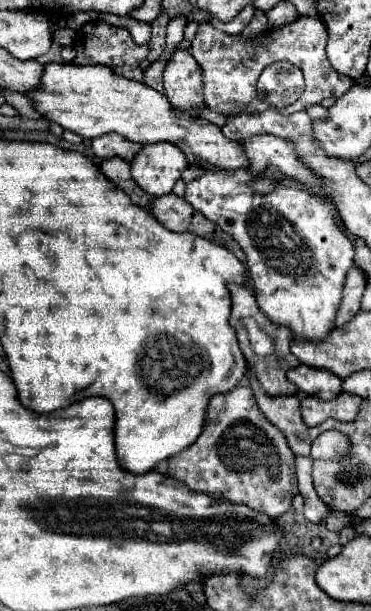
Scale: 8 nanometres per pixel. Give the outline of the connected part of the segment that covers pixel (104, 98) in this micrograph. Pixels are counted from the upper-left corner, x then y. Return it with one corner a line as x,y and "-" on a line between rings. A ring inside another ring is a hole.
45,64
41,82
43,90
35,90
29,96
35,102
37,112
83,138
117,132
139,144
171,142
183,150
189,166
197,166
201,170
233,172
237,168
249,168
243,146
223,136
219,126
201,118
191,120
191,116
183,116
183,112
179,112
179,108
171,108
169,100
157,90
123,76
113,76
113,70
107,66

